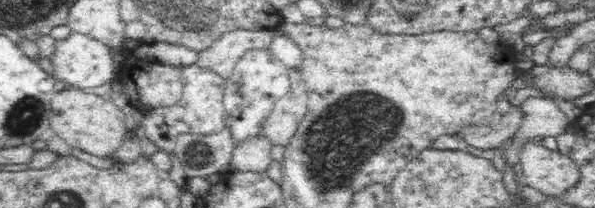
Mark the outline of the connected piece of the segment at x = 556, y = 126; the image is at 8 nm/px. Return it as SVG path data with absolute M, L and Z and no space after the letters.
M528 97L521 103L522 125L510 138L511 146L504 152L505 163L515 165L518 153L528 142L545 137L559 137L573 123L568 121L558 104L549 98Z

